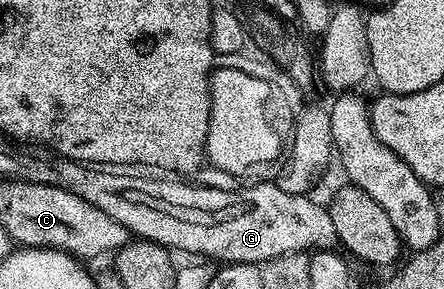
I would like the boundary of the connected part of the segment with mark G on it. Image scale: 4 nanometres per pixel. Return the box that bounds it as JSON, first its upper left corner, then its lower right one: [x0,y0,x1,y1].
[28,153,337,265]

